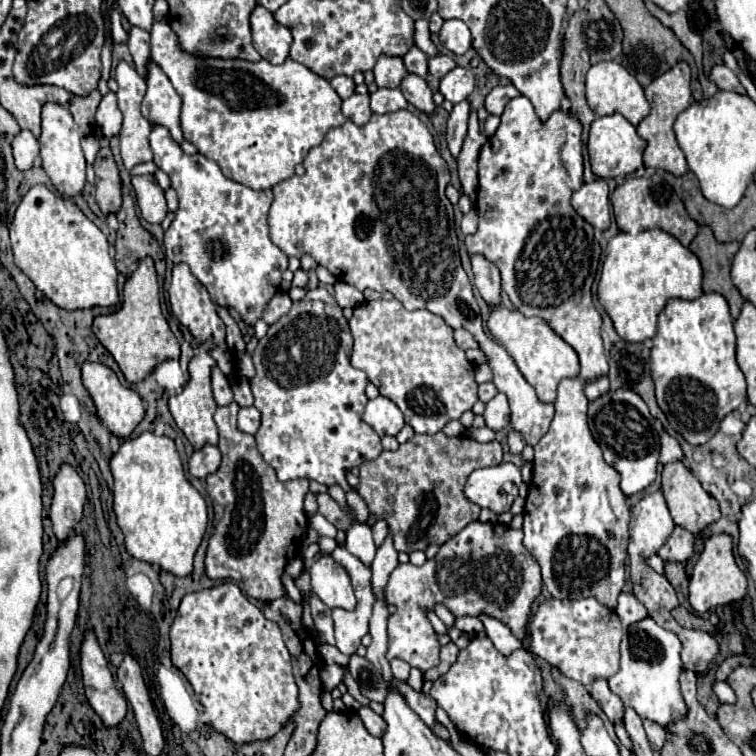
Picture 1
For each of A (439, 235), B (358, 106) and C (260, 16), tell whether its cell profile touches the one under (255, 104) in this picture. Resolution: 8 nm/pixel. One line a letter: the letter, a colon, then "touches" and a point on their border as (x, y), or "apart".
A: touches (322, 139)
B: touches (342, 110)
C: touches (273, 62)

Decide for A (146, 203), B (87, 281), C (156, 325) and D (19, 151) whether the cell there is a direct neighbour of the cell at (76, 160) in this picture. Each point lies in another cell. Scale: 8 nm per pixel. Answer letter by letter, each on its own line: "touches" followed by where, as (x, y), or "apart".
A: apart
B: touches (62, 195)
C: apart
D: touches (39, 148)

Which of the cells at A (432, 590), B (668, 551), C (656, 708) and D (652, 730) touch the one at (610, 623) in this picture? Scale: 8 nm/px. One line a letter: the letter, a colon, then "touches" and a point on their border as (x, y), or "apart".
A: touches (527, 623)
B: apart
C: touches (619, 656)
D: apart

